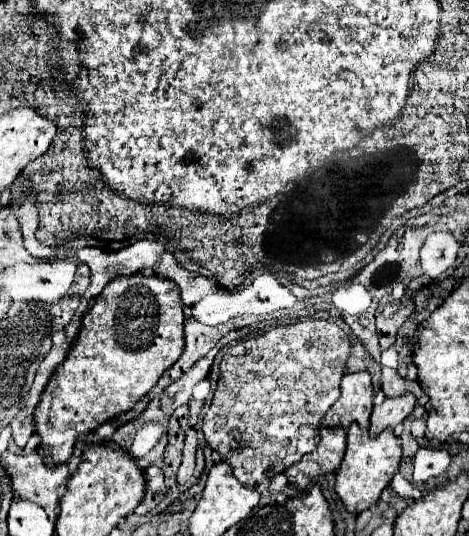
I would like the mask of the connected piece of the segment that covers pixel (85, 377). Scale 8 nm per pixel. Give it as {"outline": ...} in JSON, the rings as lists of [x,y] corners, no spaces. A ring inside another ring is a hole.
{"outline":[[[115,276],[97,296],[93,308],[83,316],[67,358],[57,366],[51,382],[45,386],[35,408],[35,432],[41,436],[39,452],[51,466],[65,464],[73,452],[75,440],[83,430],[95,430],[103,422],[131,410],[161,378],[161,374],[183,354],[183,302],[179,286],[159,276]]]}

